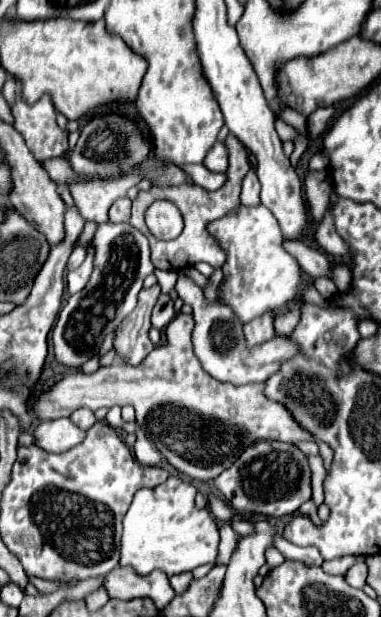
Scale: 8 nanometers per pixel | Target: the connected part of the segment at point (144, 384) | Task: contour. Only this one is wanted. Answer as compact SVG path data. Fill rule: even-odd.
M178 313L170 325L166 327L166 345L156 347L140 365L120 365L118 361L110 367L100 367L96 373L70 373L64 379L60 379L54 387L40 393L36 401L30 405L32 413L40 421L70 417L70 413L76 407L88 407L92 411L100 407L112 407L112 405L134 405L136 409L136 423L142 427L146 437L158 447L158 451L164 455L164 459L176 467L180 473L198 479L198 481L212 481L218 477L218 471L224 471L234 463L234 459L252 443L268 439L268 441L282 441L296 445L300 441L316 441L304 427L298 427L294 423L290 411L282 407L282 403L274 403L272 399L266 399L264 385L234 385L234 383L222 383L210 377L198 357L192 349L192 329L194 319L192 315Z

